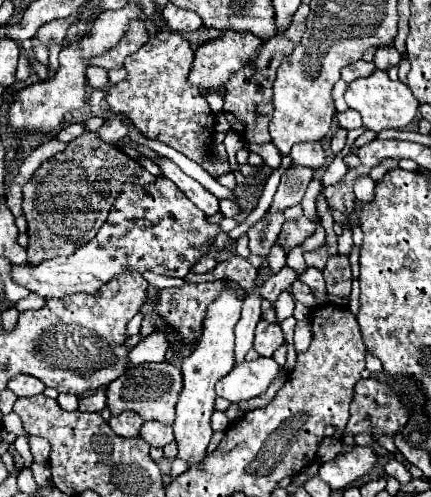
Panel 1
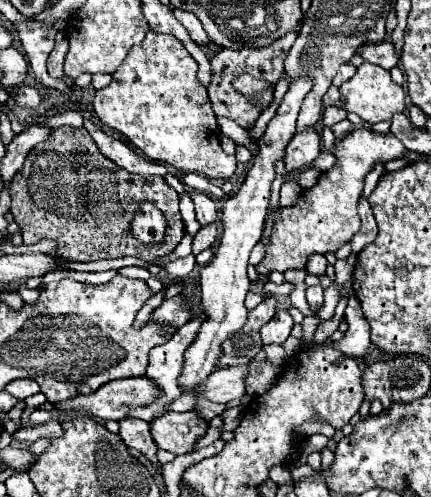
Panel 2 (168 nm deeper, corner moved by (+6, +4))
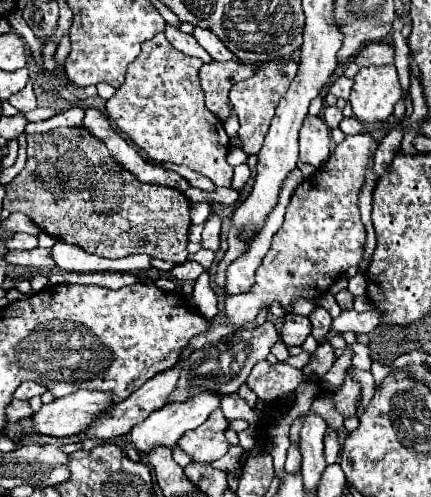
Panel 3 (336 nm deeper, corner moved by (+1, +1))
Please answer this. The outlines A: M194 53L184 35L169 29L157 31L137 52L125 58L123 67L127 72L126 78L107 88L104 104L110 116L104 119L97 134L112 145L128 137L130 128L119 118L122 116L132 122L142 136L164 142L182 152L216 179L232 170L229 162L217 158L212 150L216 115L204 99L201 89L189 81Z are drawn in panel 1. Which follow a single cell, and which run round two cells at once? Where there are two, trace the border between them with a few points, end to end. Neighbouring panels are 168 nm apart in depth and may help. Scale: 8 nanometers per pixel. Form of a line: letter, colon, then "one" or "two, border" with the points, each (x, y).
A: one

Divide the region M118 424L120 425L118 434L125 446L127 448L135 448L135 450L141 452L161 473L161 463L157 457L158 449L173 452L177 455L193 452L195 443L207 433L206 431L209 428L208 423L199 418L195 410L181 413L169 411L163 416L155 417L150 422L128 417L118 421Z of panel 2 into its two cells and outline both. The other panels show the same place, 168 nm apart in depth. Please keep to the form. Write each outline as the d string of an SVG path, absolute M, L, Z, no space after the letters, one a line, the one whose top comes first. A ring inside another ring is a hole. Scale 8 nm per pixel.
M169 411L149 422L151 435L156 446L177 455L193 452L200 437L205 435L209 425L199 418L198 413Z
M128 417L118 421L118 424L120 425L118 434L125 446L135 448L135 450L141 452L155 466L158 472L162 473L161 463L157 457L159 448L153 441L149 422Z

